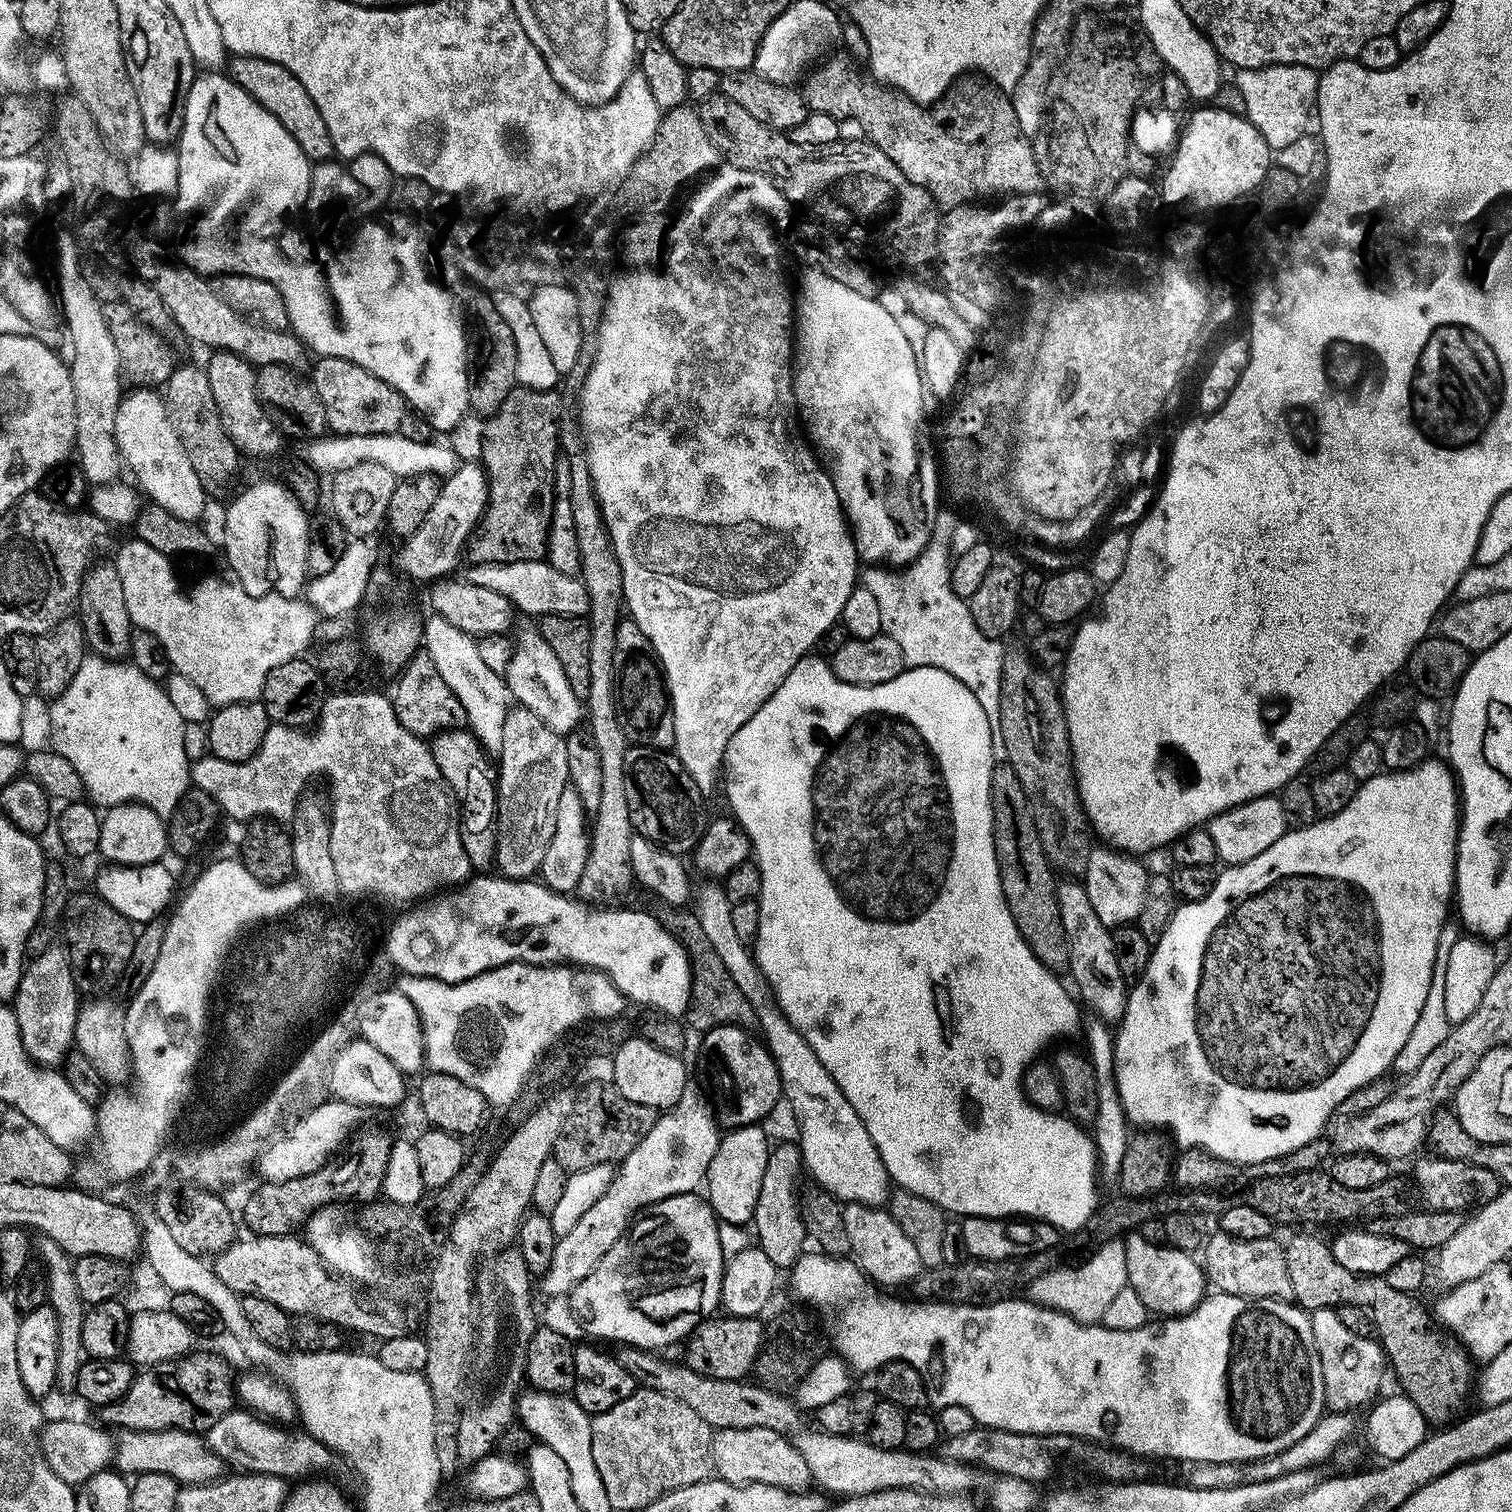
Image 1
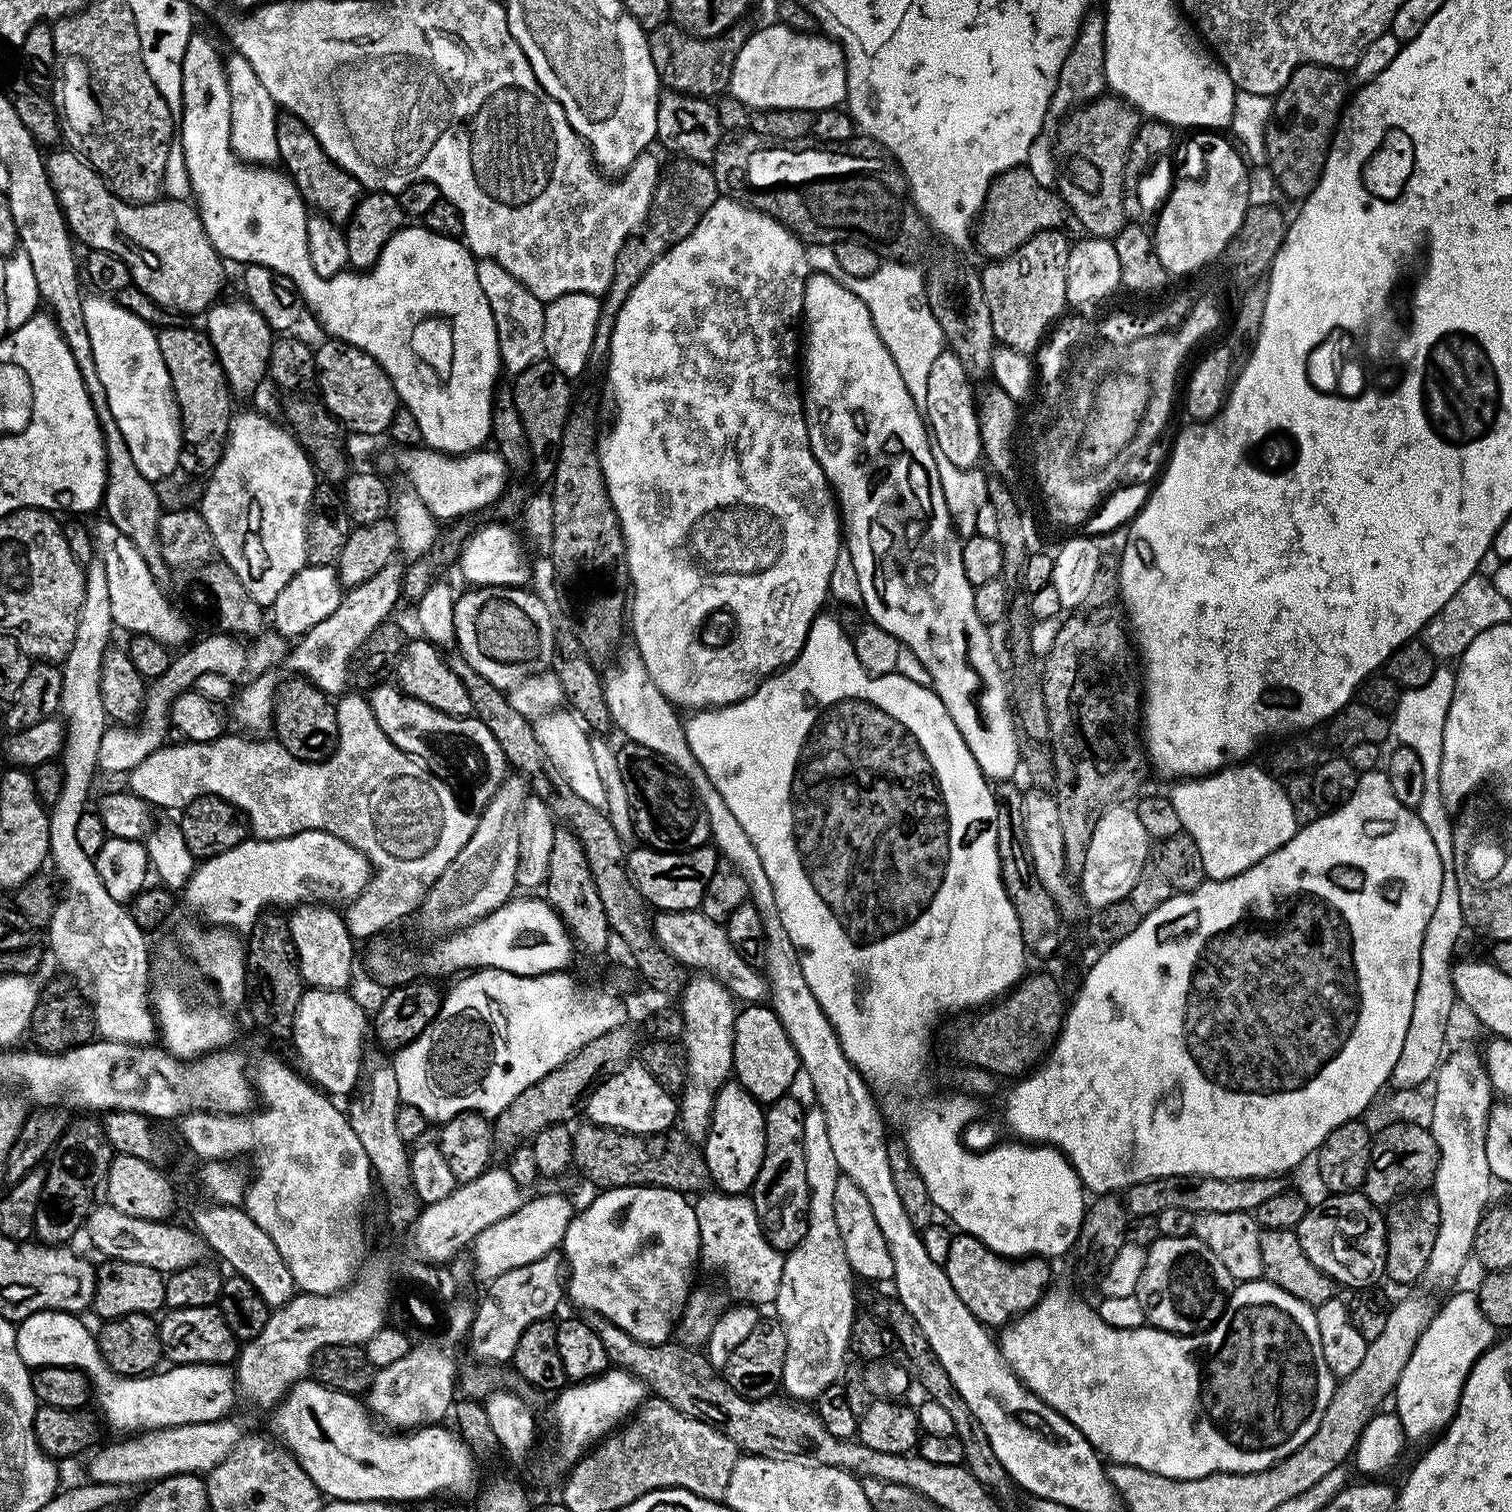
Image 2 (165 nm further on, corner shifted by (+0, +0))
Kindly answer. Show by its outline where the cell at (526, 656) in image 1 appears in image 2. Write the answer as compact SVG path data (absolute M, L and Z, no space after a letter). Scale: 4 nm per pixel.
M549 711L535 721L534 727L538 742L542 742L542 750L546 754L551 771L559 777L563 787L571 795L582 798L582 802L588 802L590 806L603 809L606 804L606 793L602 790L601 779L598 778L597 766L594 763L591 749L592 736L571 711L560 711Z

